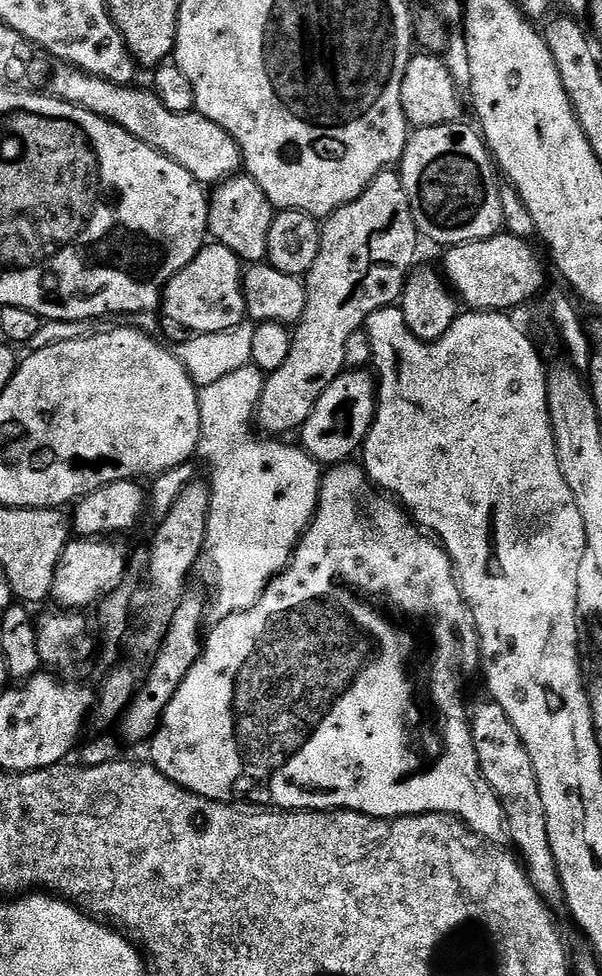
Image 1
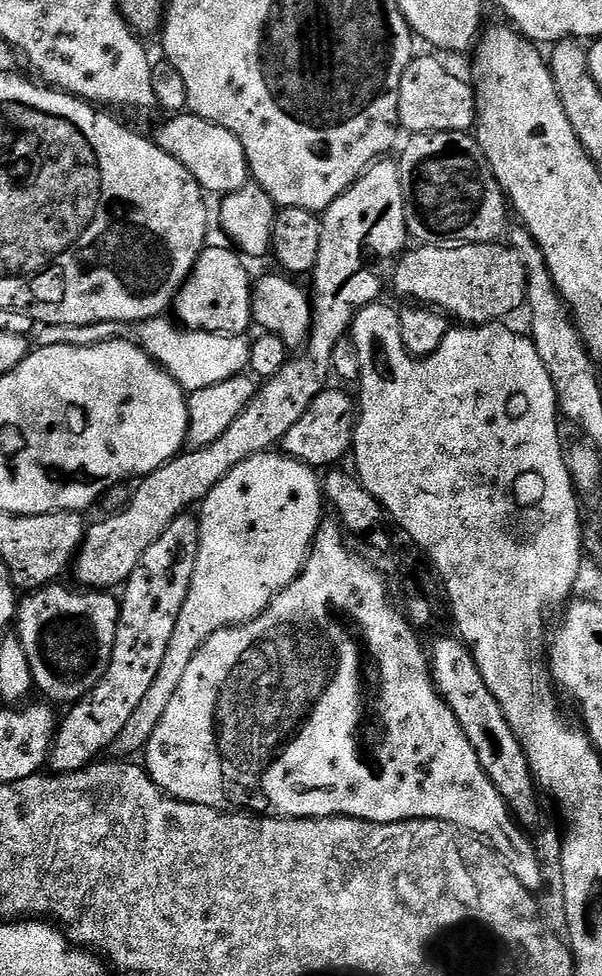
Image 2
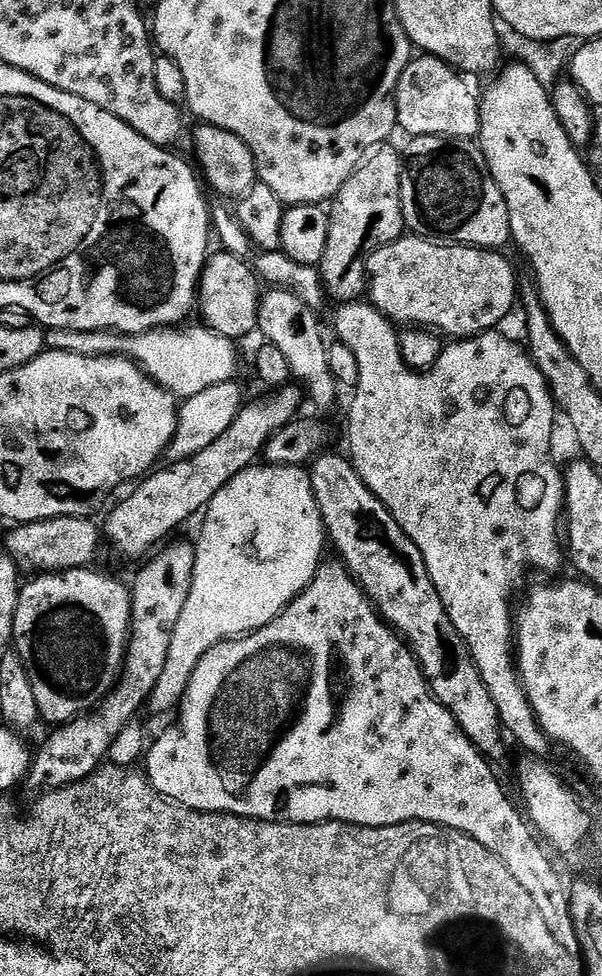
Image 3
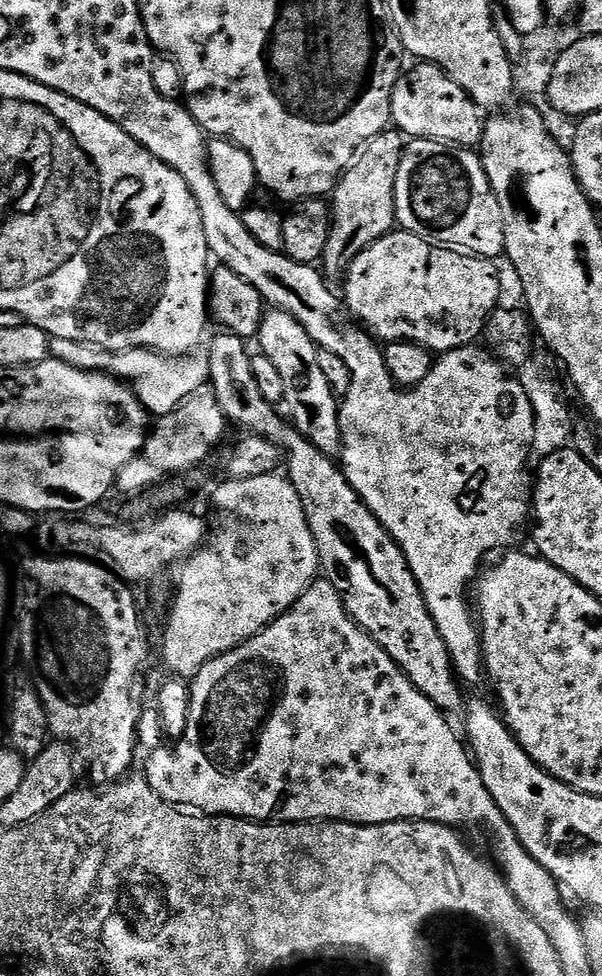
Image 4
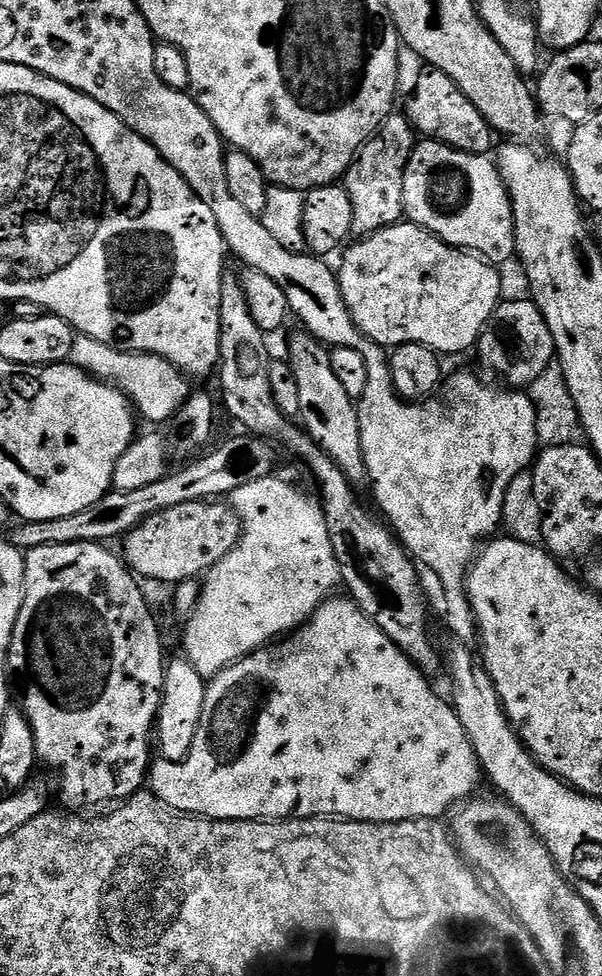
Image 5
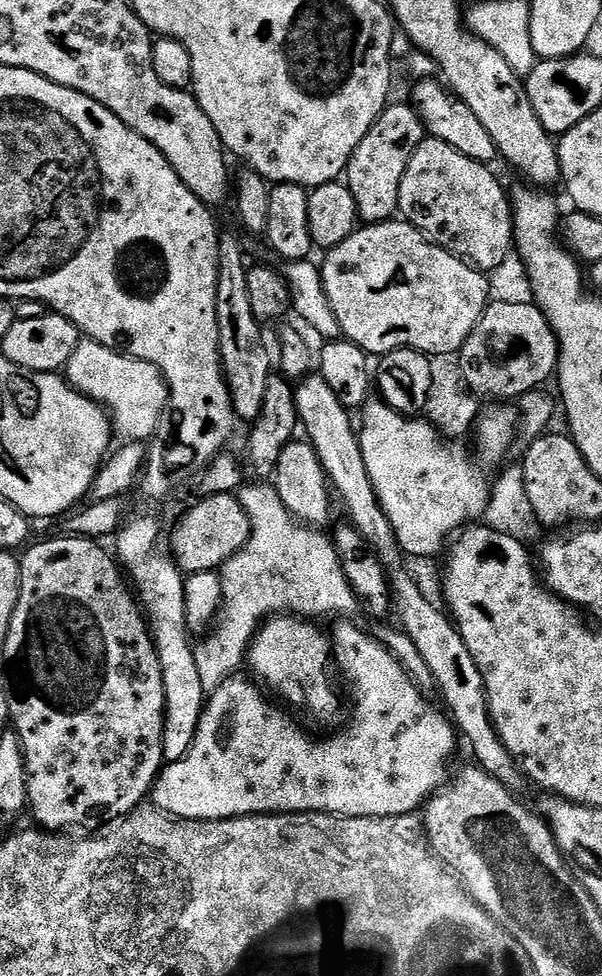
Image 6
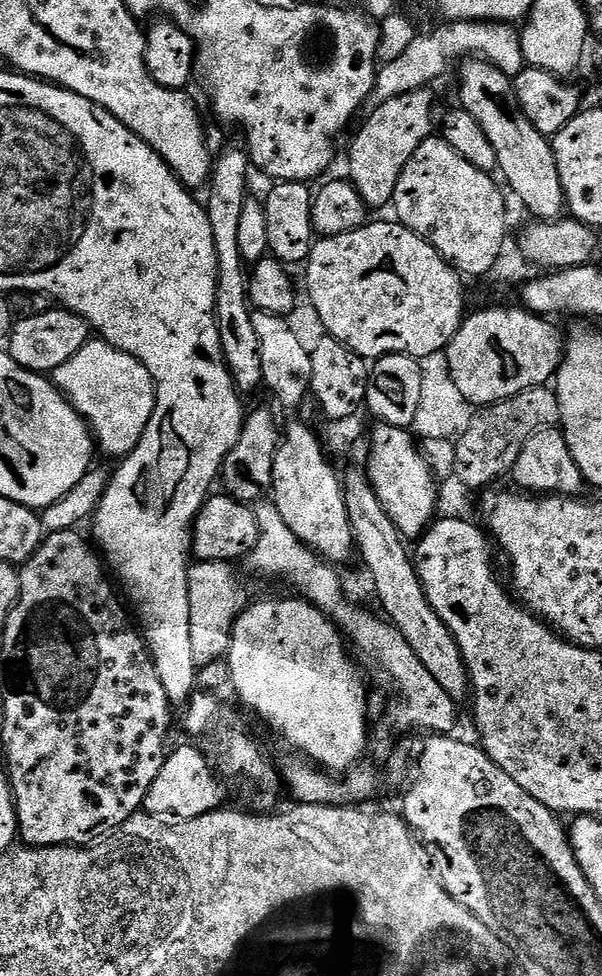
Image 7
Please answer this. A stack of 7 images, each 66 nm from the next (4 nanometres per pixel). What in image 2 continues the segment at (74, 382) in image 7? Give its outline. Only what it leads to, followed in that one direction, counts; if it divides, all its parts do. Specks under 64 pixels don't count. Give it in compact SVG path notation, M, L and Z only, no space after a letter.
M167 315L155 316L154 319L147 321L146 326L138 322L129 324L98 322L86 326L49 324L35 333L34 344L38 348L58 346L61 343L66 346L94 346L111 340L129 340L131 344L139 344L169 376L181 381L185 393L188 394L206 390L206 386L218 386L218 382L226 382L249 371L252 345L247 335L227 336L217 332L189 332L179 323L168 319Z

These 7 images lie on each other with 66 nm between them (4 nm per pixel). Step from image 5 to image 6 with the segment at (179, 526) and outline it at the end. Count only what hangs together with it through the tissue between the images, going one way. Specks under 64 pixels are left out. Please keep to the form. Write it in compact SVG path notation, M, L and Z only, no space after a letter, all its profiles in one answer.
M218 494L197 499L197 504L181 518L172 532L170 555L185 574L216 572L246 546L252 537L252 523L239 499L232 494Z

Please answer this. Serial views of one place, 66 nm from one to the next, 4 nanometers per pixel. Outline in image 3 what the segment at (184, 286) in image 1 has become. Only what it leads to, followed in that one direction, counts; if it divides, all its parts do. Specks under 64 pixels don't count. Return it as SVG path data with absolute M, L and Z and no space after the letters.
M217 250L213 251L211 255L209 255L208 261L204 264L204 273L200 275L200 286L198 289L198 316L200 312L200 316L205 325L211 328L213 332L217 332L218 334L222 334L226 338L230 338L231 340L235 340L237 342L243 341L243 336L248 336L251 332L254 332L258 327L258 305L260 303L260 297L262 295L262 288L259 288L258 283L260 283L259 277L257 273L254 271L253 265L249 263L247 259L243 256L236 256L233 253L227 252L225 250Z

